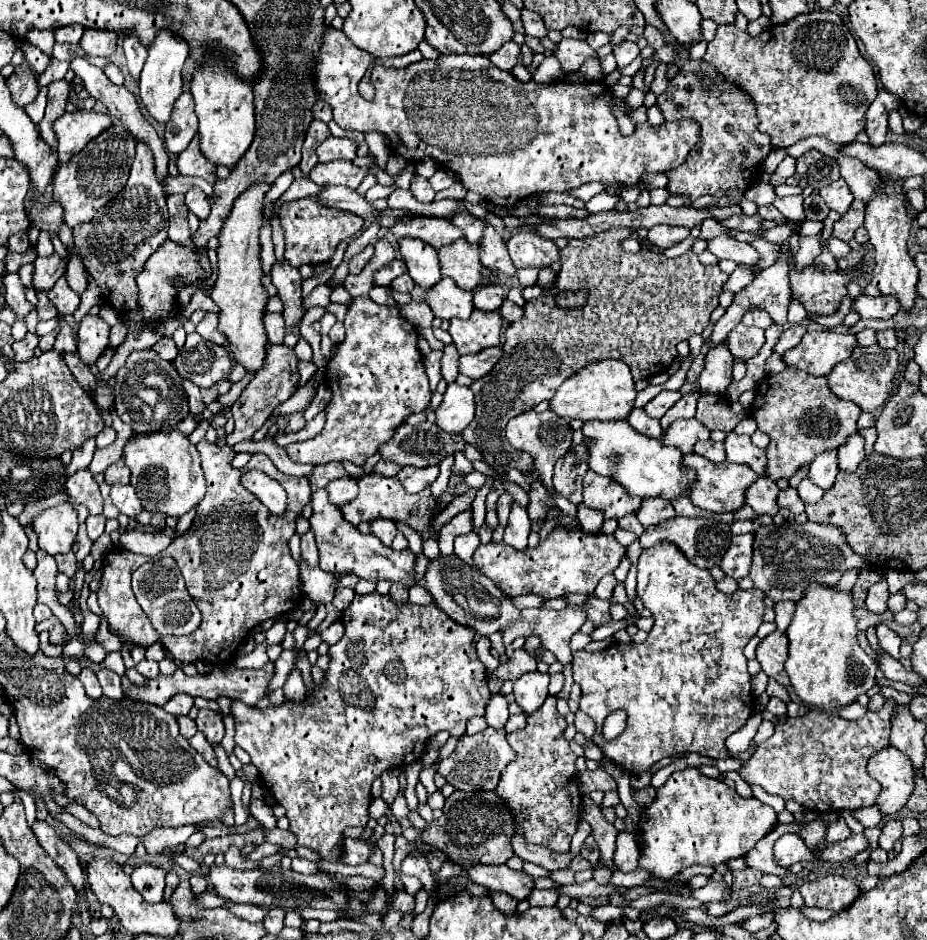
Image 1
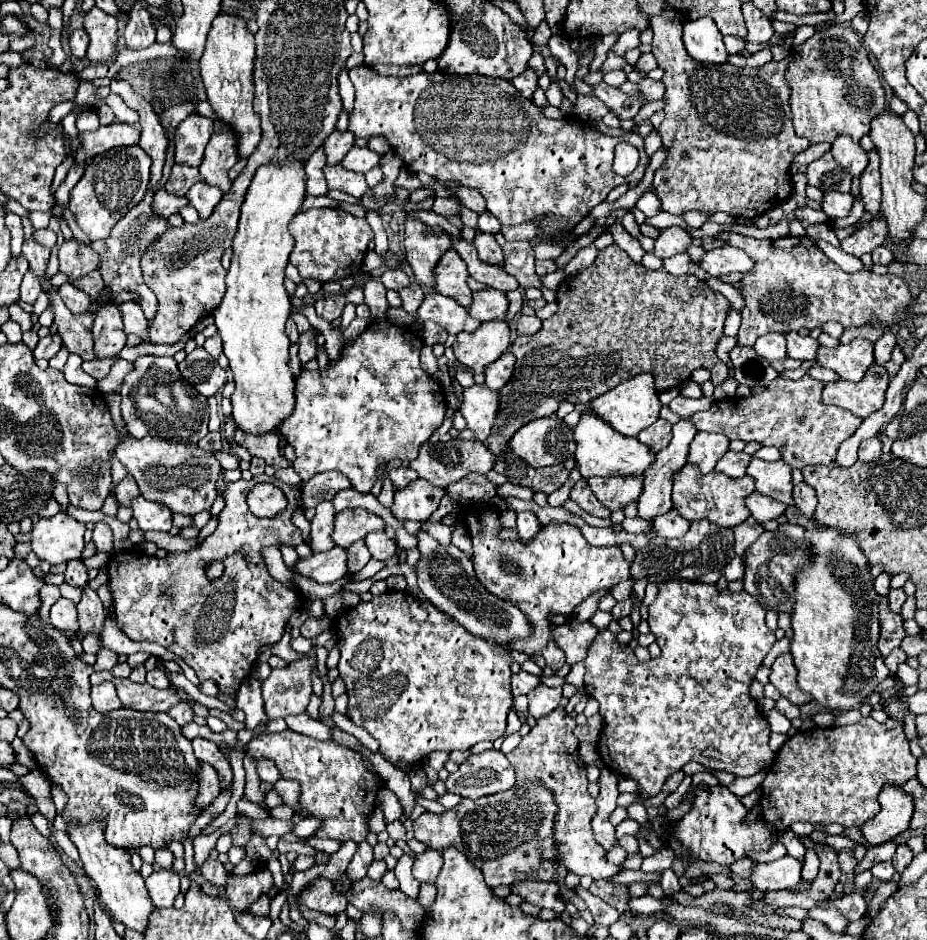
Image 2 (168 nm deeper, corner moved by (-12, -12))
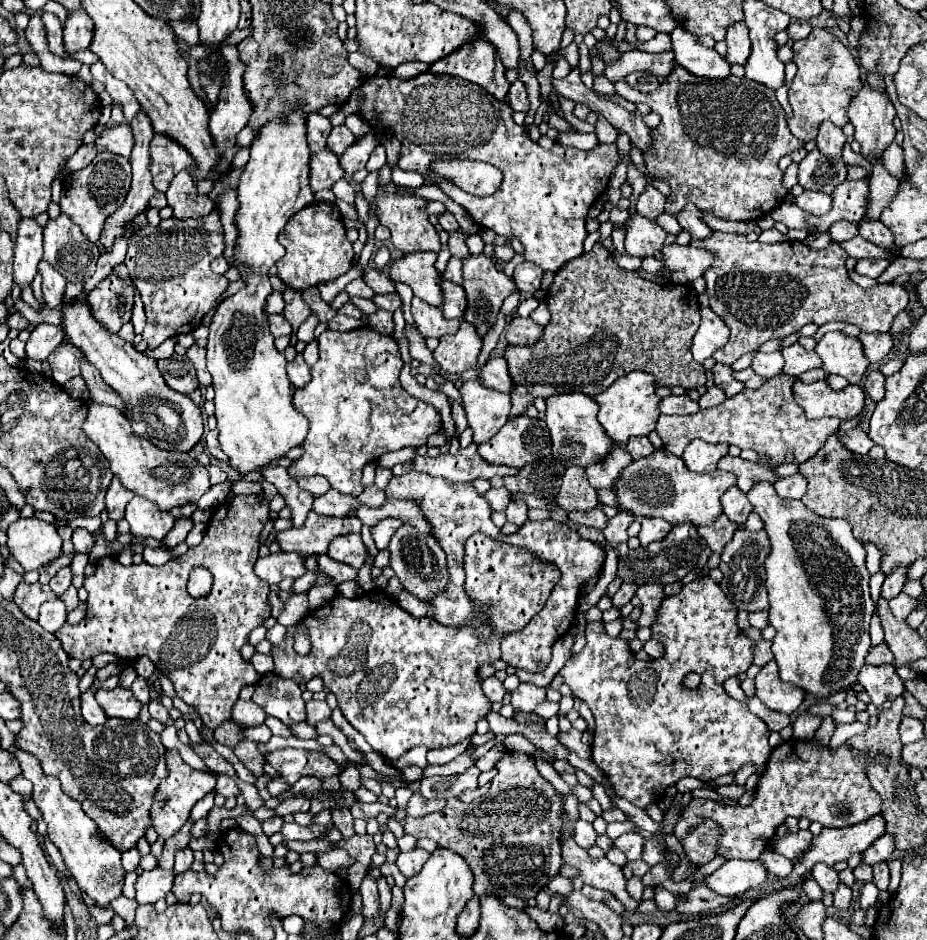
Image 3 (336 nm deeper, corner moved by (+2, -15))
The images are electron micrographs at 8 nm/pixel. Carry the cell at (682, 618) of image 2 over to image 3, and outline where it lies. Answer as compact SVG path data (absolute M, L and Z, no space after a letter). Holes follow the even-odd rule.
M707 576L707 578L701 578L701 580L693 580L691 584L685 584L685 586L681 588L679 594L667 596L667 598L663 600L661 608L659 608L657 622L651 626L651 630L653 630L653 640L659 640L659 642L665 646L665 652L667 652L667 654L665 654L661 660L649 660L649 662L637 660L635 654L631 652L627 640L623 640L623 638L609 638L609 636L605 634L603 620L597 620L597 622L589 622L589 624L587 624L587 630L585 630L585 632L587 632L587 644L585 644L585 648L583 648L579 654L573 654L573 656L567 660L567 664L563 666L563 676L567 678L565 684L569 684L573 696L577 696L577 698L581 698L583 702L587 702L589 708L591 708L591 712L593 712L593 718L595 718L595 740L593 740L593 756L591 756L591 758L593 758L593 762L609 776L609 780L611 780L613 790L615 790L617 796L621 796L621 798L629 800L631 804L635 804L635 806L639 806L639 808L645 810L649 804L657 802L657 800L665 794L665 790L667 790L669 786L673 786L675 782L679 782L679 780L685 778L685 776L715 780L715 778L719 778L719 776L723 776L723 774L737 772L737 770L739 770L741 766L745 766L745 764L755 764L755 766L759 766L759 768L763 768L763 766L767 764L769 754L771 754L771 746L769 746L769 728L767 728L767 724L765 724L761 718L757 718L755 714L751 714L749 708L747 708L745 704L733 700L733 698L727 696L727 692L723 690L723 680L725 680L725 678L737 676L737 674L745 672L745 670L751 666L751 662L753 662L753 646L755 646L755 642L753 642L751 638L743 636L743 632L737 628L735 614L737 614L735 604L731 604L729 598L725 598L725 594L721 592L719 584L717 584L715 580L711 580L709 576ZM689 672L701 674L701 684L699 684L697 690L683 690L683 686L681 686L683 676L689 674Z

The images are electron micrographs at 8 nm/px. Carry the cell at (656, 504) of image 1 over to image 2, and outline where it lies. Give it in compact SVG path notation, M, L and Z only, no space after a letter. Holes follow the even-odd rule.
M669 511L665 515L655 517L655 529L657 529L657 535L667 537L667 539L683 537L683 533L687 533L689 529L689 521L683 519L679 513Z

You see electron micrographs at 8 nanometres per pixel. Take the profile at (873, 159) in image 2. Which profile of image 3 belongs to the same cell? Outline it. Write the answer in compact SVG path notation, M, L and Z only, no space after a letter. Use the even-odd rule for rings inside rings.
M867 220L859 222L859 234L861 234L865 240L869 240L869 242L881 246L881 248L885 248L887 252L899 250L899 248L895 246L895 242L893 242L893 234L891 234L889 228L885 228L879 220L875 220L875 222L867 222Z

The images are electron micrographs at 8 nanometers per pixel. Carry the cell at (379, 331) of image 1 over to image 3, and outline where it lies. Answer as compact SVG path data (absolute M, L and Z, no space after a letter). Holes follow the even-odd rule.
M355 328L349 332L325 330L319 336L319 362L311 368L313 380L305 388L297 388L293 404L305 414L311 428L303 442L305 454L293 462L289 474L299 480L305 476L325 476L331 488L359 496L363 492L361 472L363 466L375 462L379 456L391 450L407 446L423 446L431 434L441 428L441 416L435 408L423 408L421 400L407 394L399 384L399 372L403 368L397 342L391 336L383 336L373 328Z

